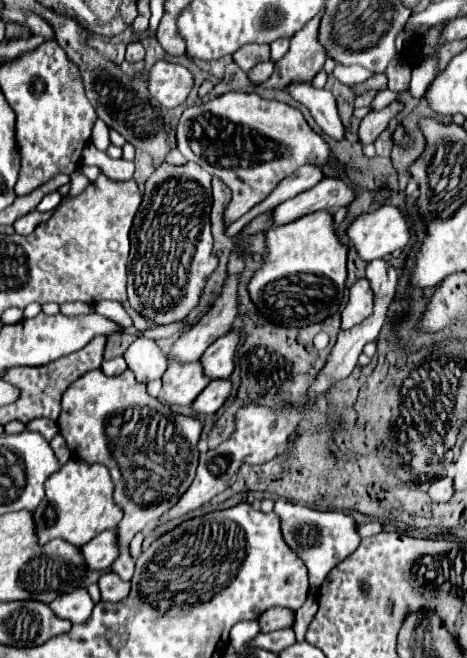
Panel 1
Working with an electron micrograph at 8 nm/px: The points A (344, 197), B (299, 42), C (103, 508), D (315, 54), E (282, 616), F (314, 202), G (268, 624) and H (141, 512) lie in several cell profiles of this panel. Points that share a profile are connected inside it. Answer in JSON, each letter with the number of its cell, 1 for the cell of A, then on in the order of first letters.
{"A":1,"B":2,"C":3,"D":2,"E":4,"F":1,"G":4,"H":5}

